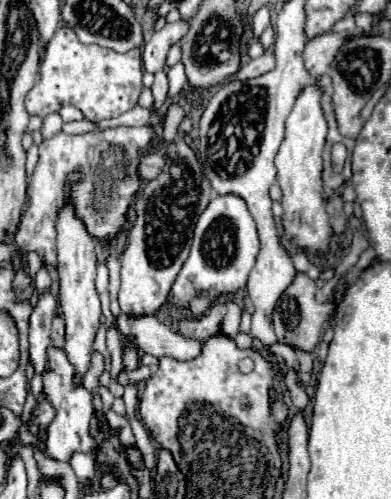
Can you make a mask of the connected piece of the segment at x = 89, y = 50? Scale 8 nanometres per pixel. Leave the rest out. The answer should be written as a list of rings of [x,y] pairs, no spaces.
[[[61,26],[53,34],[53,40],[43,48],[39,82],[29,90],[25,104],[31,106],[29,112],[41,110],[41,104],[73,104],[87,120],[97,122],[103,118],[115,118],[137,104],[141,82],[135,82],[135,78],[141,80],[141,76],[143,64],[139,48],[119,54],[97,44],[81,44],[73,28]]]

